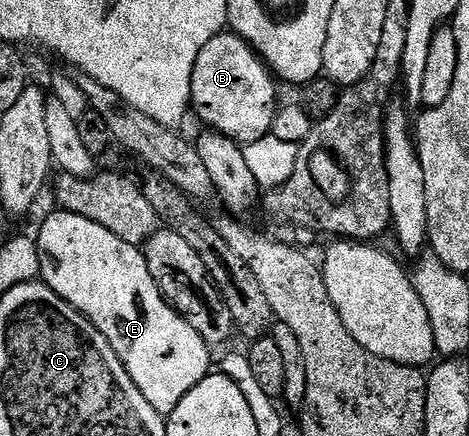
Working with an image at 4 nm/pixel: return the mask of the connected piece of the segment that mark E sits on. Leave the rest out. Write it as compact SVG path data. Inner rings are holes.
M54 212L44 219L43 226L37 232L41 259L39 277L44 285L61 295L61 299L65 299L65 303L72 305L79 313L84 313L93 327L105 335L141 395L149 399L153 411L170 415L177 403L181 403L181 399L185 399L185 395L189 395L189 391L193 391L193 387L207 377L212 368L212 350L205 339L201 339L193 327L189 327L185 318L168 305L153 275L149 275L147 260L143 258L140 246L117 239L113 231L101 227L101 223L93 223L93 219L85 219L76 213Z

